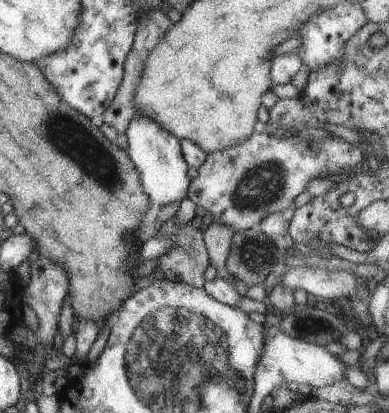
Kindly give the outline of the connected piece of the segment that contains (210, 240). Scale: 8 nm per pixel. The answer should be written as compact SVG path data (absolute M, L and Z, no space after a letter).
M210 222L202 232L203 242L209 263L217 271L216 277L228 279L230 276L224 267L225 259L228 257L231 237L236 233L229 225Z

